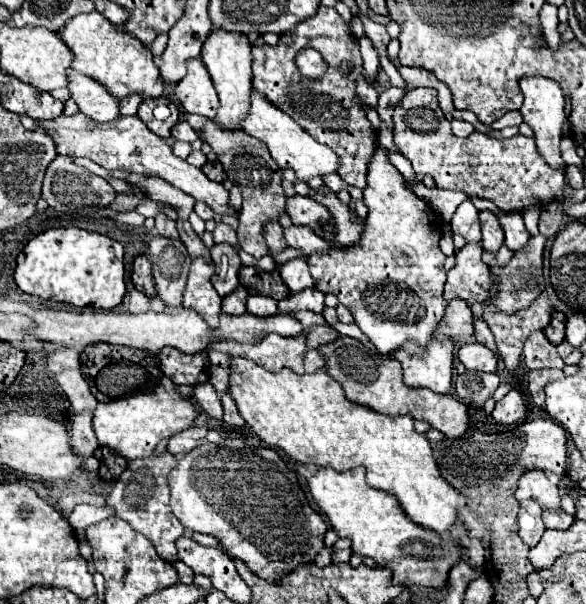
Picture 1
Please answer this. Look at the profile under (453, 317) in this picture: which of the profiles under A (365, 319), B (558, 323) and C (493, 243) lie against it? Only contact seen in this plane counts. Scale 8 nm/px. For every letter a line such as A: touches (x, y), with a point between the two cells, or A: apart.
A: touches (442, 317)
B: apart
C: apart

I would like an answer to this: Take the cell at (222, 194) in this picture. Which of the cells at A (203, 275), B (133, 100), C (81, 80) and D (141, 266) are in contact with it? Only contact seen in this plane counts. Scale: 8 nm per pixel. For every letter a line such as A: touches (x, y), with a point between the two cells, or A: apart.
A: apart
B: touches (128, 115)
C: touches (95, 120)
D: apart

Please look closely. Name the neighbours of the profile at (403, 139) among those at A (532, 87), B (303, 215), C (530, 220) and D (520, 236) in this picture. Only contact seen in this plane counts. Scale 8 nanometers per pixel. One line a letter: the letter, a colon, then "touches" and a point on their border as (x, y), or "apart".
A: touches (544, 159)
B: apart
C: touches (530, 205)
D: touches (513, 210)

